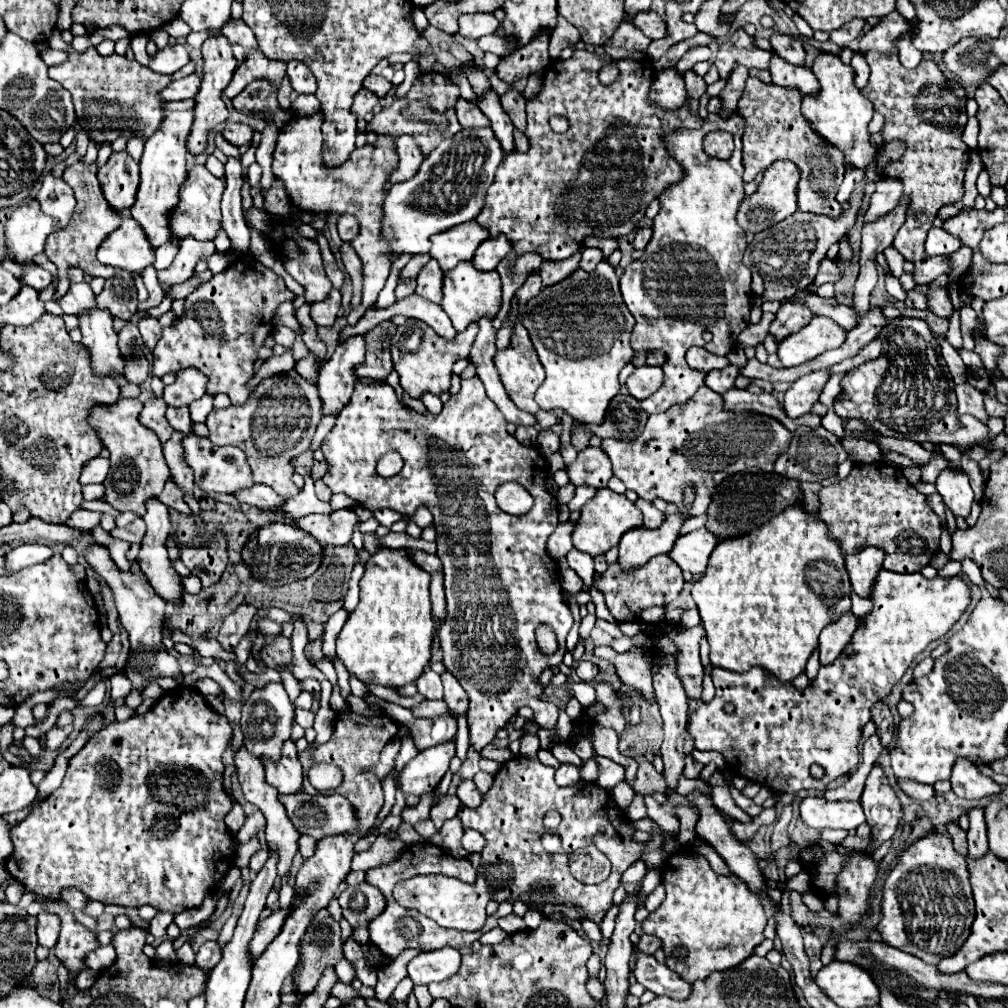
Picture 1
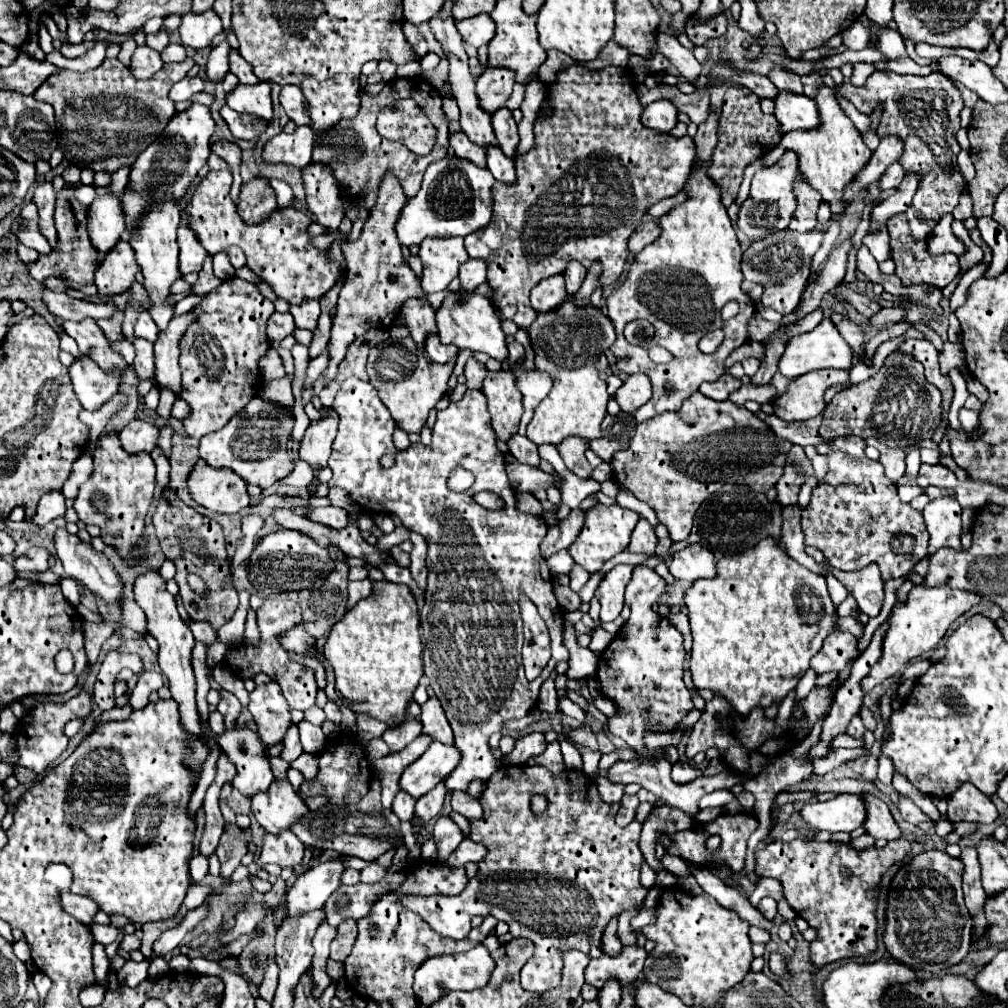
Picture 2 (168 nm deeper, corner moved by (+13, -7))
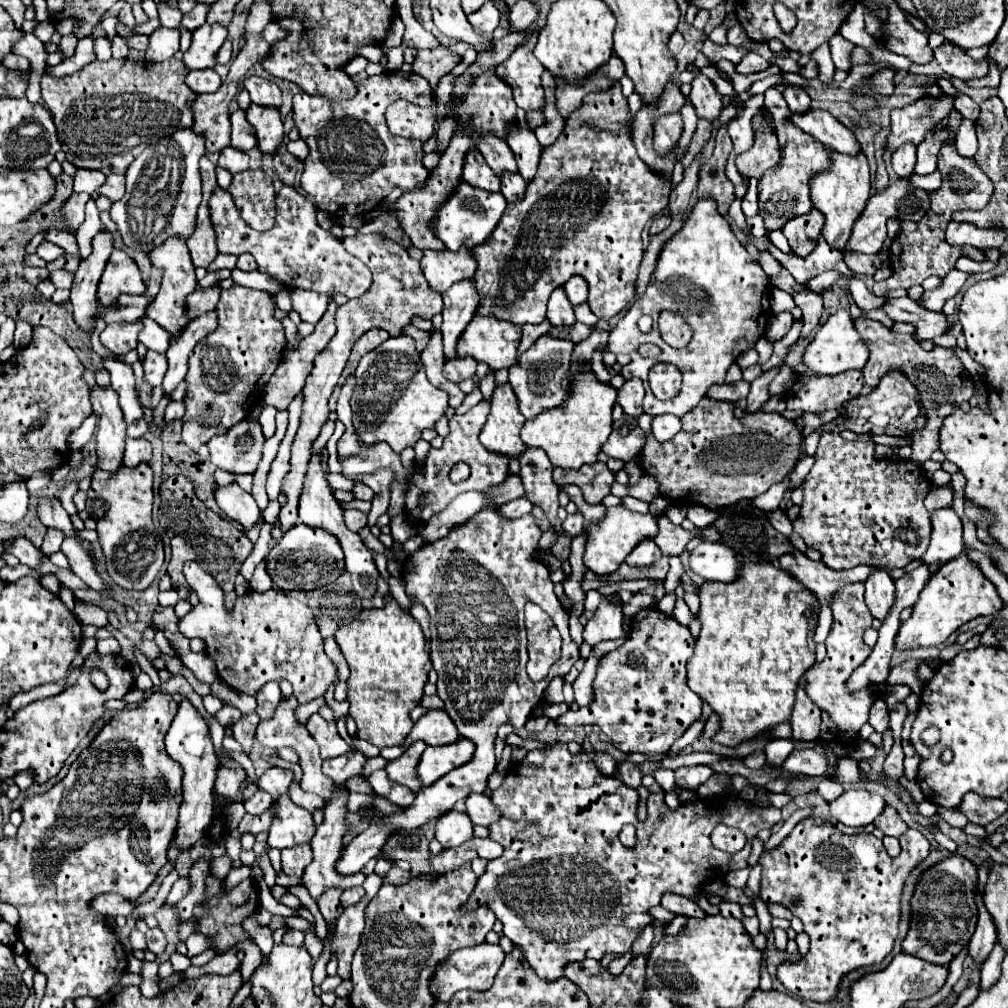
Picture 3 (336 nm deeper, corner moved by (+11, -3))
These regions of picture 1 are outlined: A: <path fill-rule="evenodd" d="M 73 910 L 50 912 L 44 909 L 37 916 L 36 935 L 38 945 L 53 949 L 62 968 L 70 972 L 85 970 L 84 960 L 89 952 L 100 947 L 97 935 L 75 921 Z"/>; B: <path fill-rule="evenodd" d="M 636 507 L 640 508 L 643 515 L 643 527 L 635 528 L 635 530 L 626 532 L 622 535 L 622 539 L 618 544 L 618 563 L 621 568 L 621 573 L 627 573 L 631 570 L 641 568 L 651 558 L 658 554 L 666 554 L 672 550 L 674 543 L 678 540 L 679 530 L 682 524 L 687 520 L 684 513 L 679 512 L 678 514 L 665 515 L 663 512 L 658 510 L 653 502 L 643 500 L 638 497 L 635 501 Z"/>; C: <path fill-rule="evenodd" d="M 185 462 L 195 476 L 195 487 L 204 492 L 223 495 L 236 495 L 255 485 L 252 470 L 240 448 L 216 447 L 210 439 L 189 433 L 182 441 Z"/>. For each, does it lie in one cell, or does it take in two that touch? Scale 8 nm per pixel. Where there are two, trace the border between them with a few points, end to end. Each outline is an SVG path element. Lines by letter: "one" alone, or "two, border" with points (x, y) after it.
A: two, border (57, 912), (60, 920), (60, 929), (53, 949)
B: two, border (666, 516), (658, 527), (643, 527)
C: one

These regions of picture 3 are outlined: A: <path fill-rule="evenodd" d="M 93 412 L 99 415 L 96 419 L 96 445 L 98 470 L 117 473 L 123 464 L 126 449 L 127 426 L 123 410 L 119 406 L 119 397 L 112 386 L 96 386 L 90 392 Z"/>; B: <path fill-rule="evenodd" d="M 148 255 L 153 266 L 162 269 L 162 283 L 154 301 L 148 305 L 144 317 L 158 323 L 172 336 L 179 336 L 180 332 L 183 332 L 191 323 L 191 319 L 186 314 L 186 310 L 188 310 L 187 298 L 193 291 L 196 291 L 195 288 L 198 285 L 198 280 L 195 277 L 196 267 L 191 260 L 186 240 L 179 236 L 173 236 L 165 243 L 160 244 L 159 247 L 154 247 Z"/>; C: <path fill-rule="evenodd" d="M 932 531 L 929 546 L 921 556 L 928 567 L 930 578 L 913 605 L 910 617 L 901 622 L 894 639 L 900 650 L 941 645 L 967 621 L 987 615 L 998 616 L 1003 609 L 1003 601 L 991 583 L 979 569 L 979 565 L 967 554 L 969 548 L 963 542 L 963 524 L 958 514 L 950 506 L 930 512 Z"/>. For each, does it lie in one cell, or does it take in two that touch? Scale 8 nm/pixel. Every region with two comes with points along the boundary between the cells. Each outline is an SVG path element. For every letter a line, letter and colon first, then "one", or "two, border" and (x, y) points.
A: one
B: one
C: two, border (964, 545), (962, 551), (955, 558), (943, 564), (930, 576)

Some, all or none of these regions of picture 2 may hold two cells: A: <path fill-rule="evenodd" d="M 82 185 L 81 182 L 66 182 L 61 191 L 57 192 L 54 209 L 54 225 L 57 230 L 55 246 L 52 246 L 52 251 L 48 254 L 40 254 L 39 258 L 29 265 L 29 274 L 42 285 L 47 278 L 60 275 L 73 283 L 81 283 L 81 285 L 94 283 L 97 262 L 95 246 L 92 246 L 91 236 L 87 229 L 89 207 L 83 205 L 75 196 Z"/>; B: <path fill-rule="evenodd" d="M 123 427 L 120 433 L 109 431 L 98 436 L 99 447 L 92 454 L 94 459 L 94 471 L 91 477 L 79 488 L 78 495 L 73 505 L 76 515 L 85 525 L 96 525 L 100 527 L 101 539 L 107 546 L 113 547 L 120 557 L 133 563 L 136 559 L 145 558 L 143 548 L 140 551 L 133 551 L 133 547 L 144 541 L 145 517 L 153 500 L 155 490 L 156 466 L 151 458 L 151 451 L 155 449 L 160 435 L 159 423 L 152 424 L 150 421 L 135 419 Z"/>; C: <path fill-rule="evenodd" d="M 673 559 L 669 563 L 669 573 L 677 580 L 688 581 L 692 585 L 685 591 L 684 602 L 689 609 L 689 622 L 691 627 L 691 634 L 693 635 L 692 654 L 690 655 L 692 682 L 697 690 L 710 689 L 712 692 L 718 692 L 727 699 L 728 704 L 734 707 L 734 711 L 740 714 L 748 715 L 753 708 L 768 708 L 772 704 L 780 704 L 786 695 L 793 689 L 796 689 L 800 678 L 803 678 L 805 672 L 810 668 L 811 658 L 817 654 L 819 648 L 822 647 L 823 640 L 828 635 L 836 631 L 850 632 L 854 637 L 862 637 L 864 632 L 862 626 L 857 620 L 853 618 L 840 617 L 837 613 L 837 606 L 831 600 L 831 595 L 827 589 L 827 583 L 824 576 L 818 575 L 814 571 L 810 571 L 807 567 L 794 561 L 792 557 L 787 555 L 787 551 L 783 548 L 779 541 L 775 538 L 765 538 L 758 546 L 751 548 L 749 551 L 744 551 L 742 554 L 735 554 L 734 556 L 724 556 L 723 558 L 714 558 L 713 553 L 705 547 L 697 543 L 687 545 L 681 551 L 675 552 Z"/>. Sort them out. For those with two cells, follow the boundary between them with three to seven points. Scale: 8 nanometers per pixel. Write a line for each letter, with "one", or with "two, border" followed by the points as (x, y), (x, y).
A: one
B: two, border (120, 433), (118, 438), (125, 451), (128, 453), (142, 451), (150, 453)
C: two, border (715, 560), (714, 575), (712, 577), (698, 578), (692, 584)

